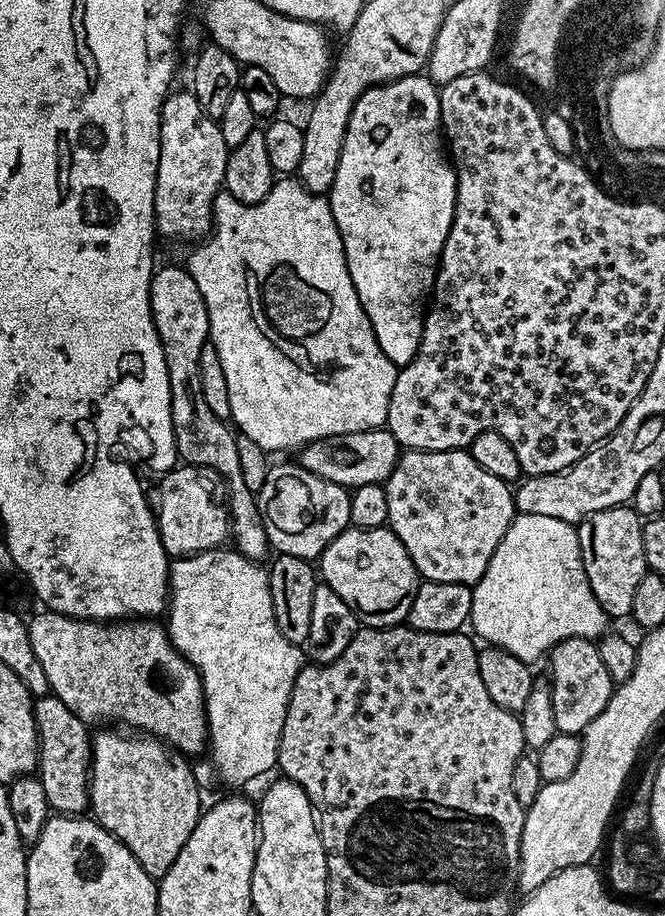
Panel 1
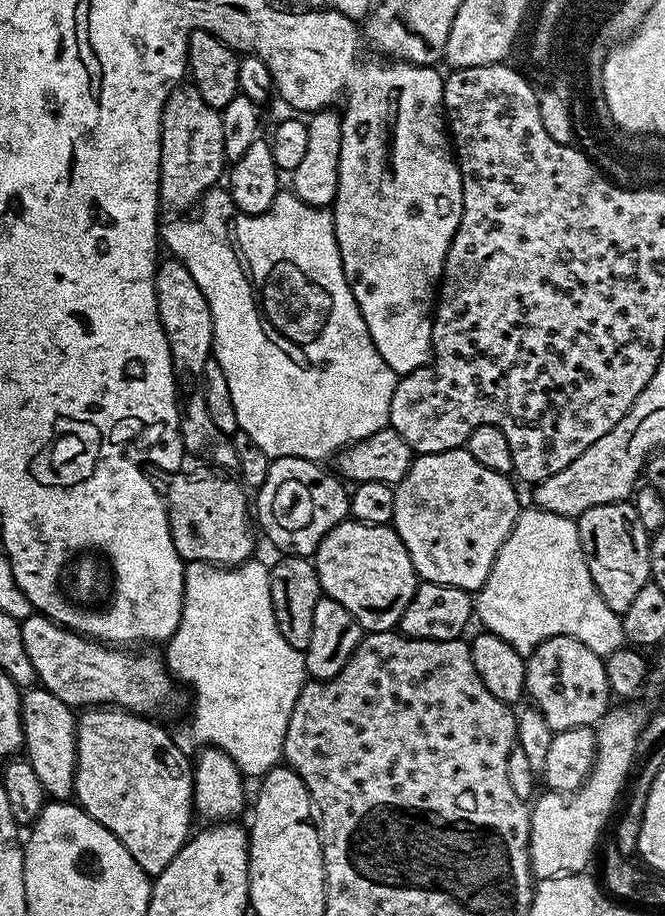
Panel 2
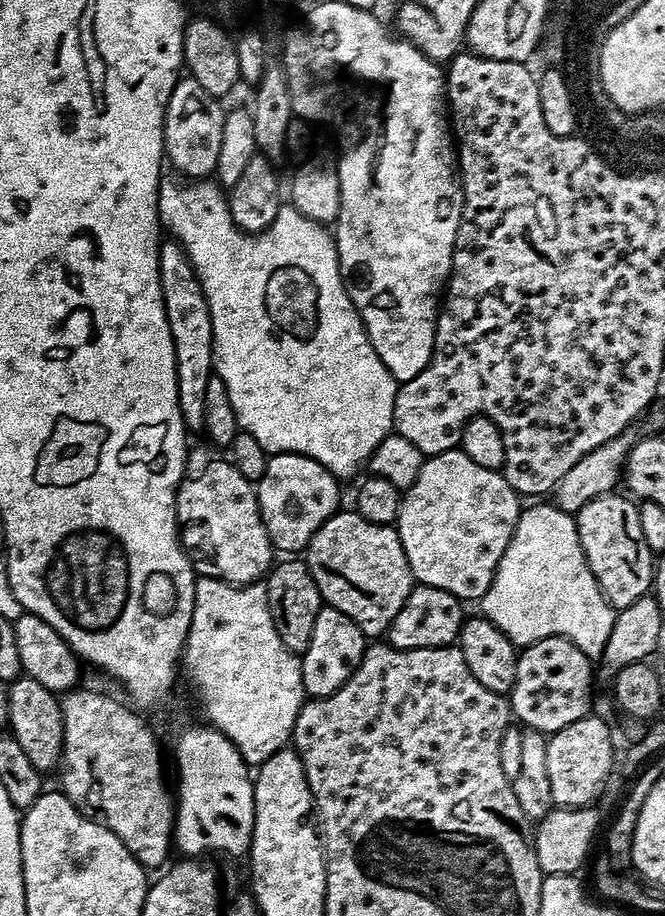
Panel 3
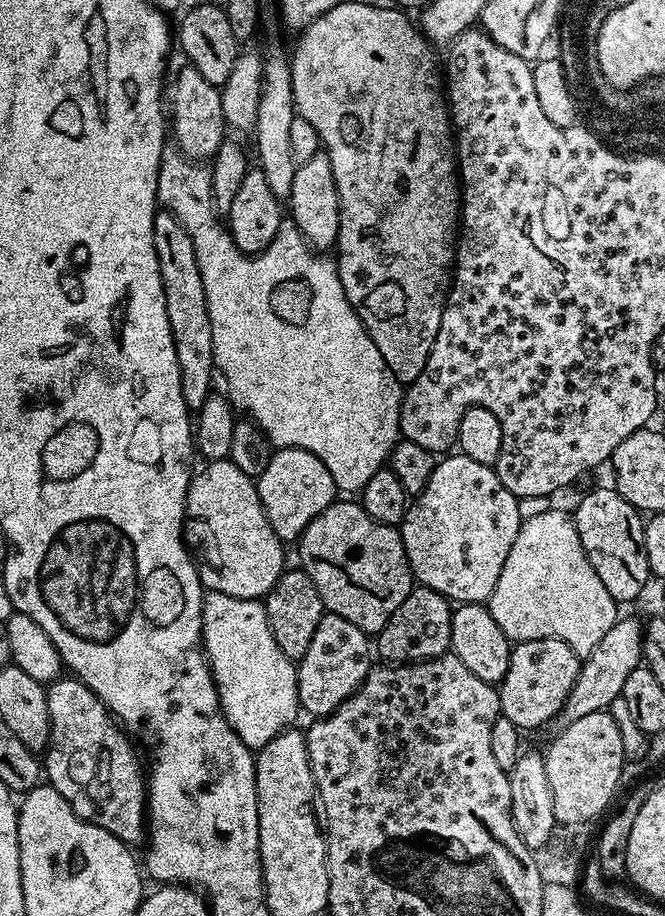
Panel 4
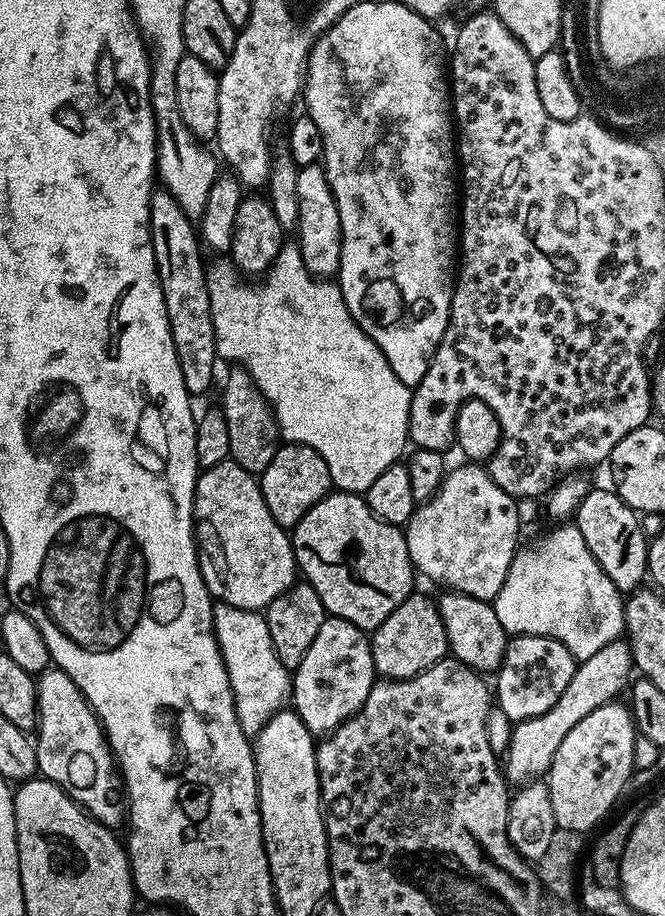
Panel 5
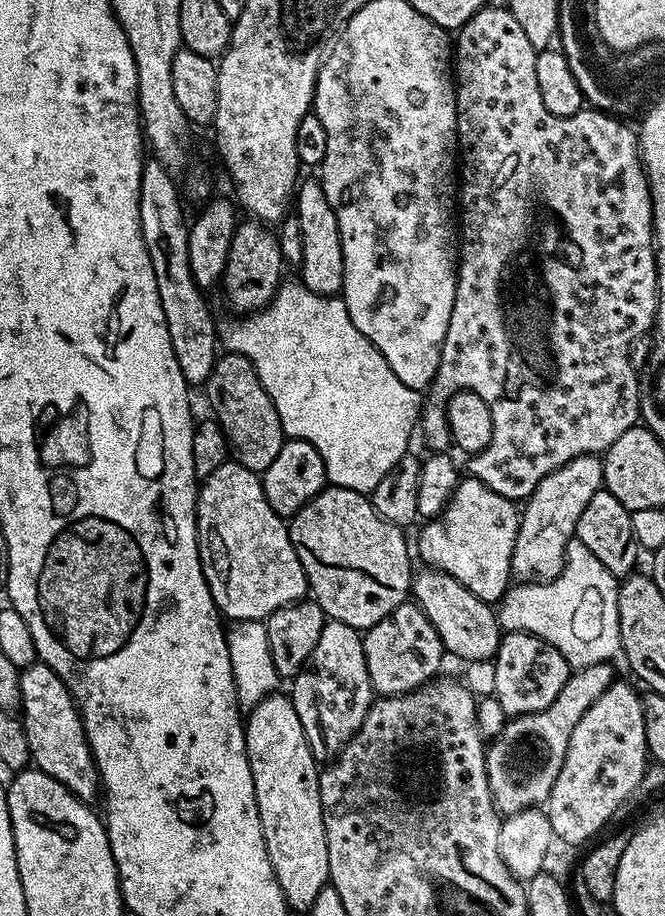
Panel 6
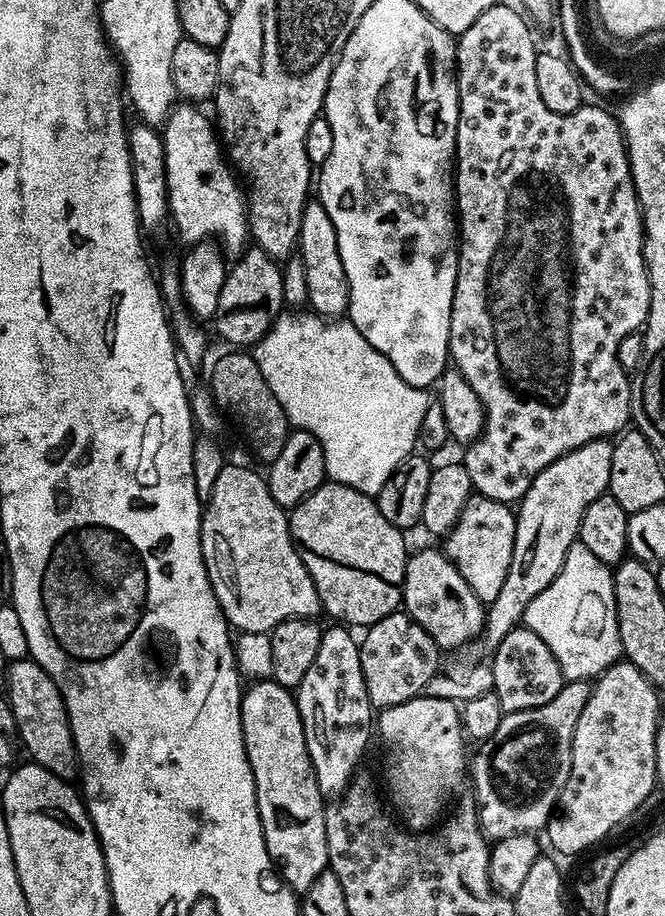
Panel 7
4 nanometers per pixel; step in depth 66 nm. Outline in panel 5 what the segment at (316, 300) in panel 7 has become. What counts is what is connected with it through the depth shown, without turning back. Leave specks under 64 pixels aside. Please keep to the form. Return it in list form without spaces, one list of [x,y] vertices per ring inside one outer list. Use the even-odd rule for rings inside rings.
[[[320,164],[300,169],[297,182],[298,218],[295,235],[300,235],[298,247],[302,254],[304,269],[317,278],[332,278],[339,273],[342,258],[342,226],[338,218],[338,206],[330,190],[328,176]]]

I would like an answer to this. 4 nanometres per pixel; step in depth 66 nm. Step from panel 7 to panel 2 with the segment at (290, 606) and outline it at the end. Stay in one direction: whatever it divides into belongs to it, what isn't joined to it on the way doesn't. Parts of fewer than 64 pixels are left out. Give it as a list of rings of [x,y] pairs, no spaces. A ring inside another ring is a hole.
[[[181,470],[169,479],[172,481],[168,484],[168,492],[166,488],[166,503],[170,534],[181,560],[185,562],[200,560],[203,564],[235,566],[244,563],[245,560],[253,559],[254,556],[254,552],[252,552],[254,524],[250,519],[250,496],[247,496],[249,493],[239,479],[231,480],[228,477],[231,475],[216,472]]]

